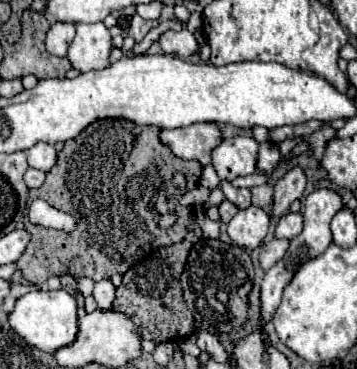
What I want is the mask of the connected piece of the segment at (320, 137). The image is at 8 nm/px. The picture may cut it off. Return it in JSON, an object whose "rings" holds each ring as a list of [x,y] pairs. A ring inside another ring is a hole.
{"rings":[[[324,125],[322,129],[318,129],[318,131],[312,133],[310,137],[306,137],[306,139],[310,141],[310,145],[312,145],[312,153],[314,153],[314,159],[316,159],[316,161],[322,161],[322,151],[324,151],[324,147],[326,147],[326,141],[328,141],[332,135],[334,135],[334,129],[328,127],[328,125]]]}

